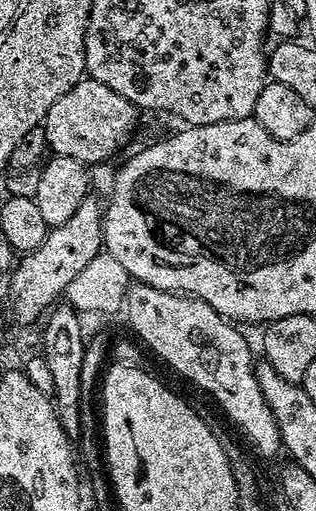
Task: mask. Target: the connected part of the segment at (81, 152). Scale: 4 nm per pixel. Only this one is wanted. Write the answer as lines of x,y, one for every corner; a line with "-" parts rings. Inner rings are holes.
85,77
70,93
62,93
62,97
50,105
42,124
48,150
52,155
69,155
86,165
100,163
127,145
136,127
136,115
138,108
126,101
126,97
118,97
118,93
102,85
102,81

